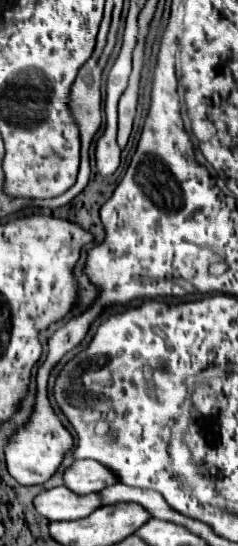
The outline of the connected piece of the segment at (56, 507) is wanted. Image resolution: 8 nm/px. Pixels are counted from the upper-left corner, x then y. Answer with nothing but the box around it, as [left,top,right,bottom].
[34,486,100,522]

